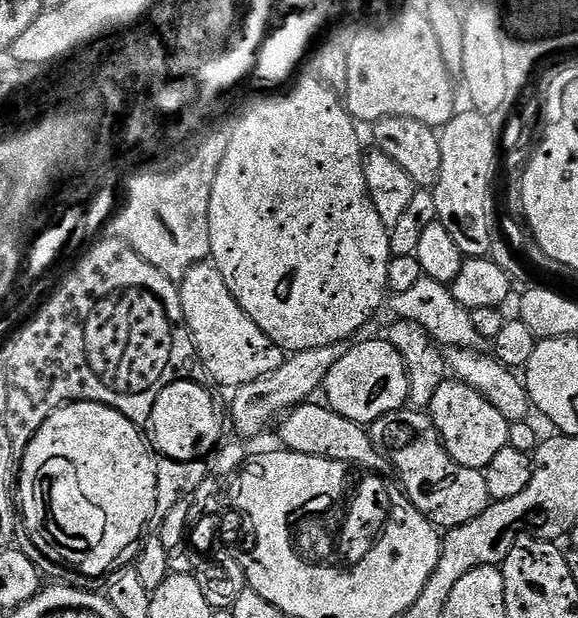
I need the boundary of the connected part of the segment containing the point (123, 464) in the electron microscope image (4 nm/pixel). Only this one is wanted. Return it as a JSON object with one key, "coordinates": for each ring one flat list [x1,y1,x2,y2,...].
{"coordinates":[[69,403,53,411,48,420,41,425,35,435,27,440,28,448,24,451,24,459,18,463,18,515,22,520,22,527,28,530,28,535,32,538,32,543,49,559,52,563,61,563,64,567,73,567,80,575,102,575,107,576,109,572,116,569,125,562,128,550,145,538,149,530,148,522,152,519,152,514,156,511,158,504,158,492,160,489,161,472,156,472,157,456,150,446,149,440,140,436,141,428,130,422,130,420,108,407,105,403]]}

